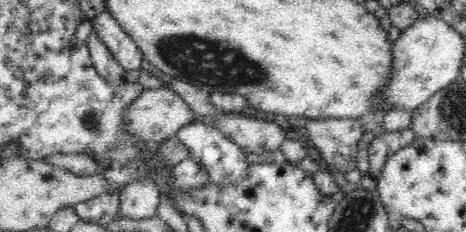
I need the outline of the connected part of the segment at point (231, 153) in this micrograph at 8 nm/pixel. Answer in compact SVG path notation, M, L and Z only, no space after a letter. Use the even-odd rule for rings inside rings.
M195 120L191 124L182 127L177 132L176 137L190 150L190 159L208 170L208 181L206 181L206 184L227 186L228 184L239 182L247 174L249 162L246 160L243 149L230 141L214 125L204 124L200 120Z

